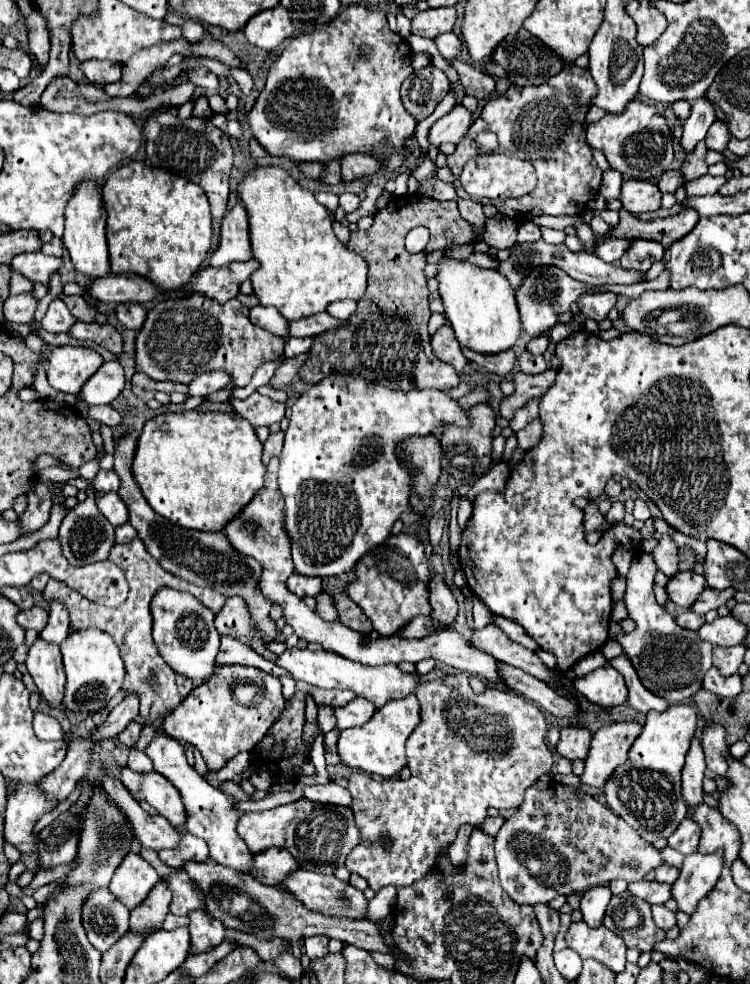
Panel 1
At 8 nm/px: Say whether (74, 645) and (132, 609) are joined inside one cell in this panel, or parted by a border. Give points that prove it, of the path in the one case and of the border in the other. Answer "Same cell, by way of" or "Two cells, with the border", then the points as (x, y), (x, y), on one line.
Two cells, with the border (74, 630), (98, 628), (113, 637), (113, 640), (115, 640), (119, 647), (126, 668), (122, 690)

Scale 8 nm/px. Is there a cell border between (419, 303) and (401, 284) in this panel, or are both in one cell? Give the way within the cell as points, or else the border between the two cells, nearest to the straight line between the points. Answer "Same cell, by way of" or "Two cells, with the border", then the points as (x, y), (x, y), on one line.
Same cell, by way of (412, 289)

